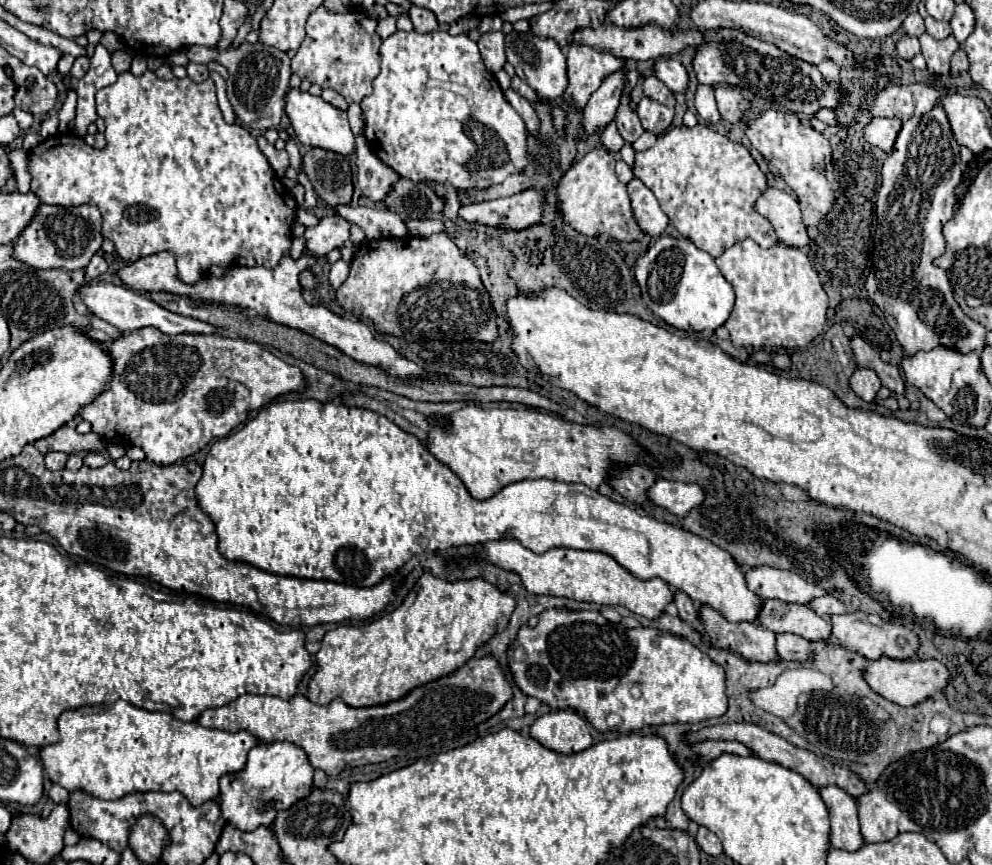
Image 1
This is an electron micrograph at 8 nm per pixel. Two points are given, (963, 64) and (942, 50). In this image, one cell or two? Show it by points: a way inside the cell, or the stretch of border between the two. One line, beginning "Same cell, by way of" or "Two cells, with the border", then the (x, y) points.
Two cells, with the border (950, 72), (951, 57), (955, 54), (955, 51), (958, 51), (962, 46)

